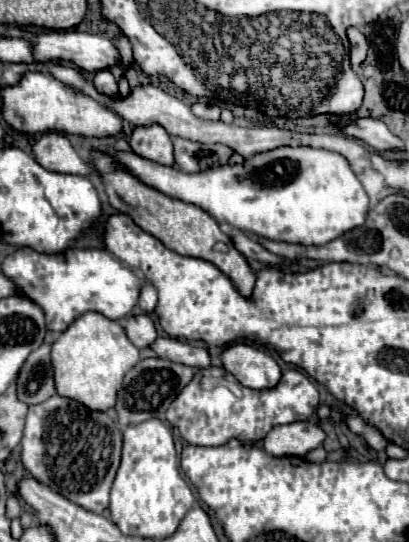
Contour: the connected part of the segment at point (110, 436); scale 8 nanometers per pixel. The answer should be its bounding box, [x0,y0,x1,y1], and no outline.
[22,394,122,514]

